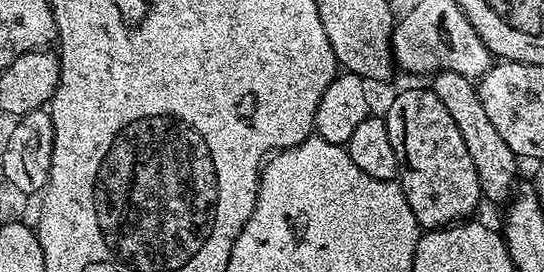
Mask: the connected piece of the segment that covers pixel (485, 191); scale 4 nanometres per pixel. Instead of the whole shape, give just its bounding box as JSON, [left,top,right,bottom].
[430,72,520,206]

